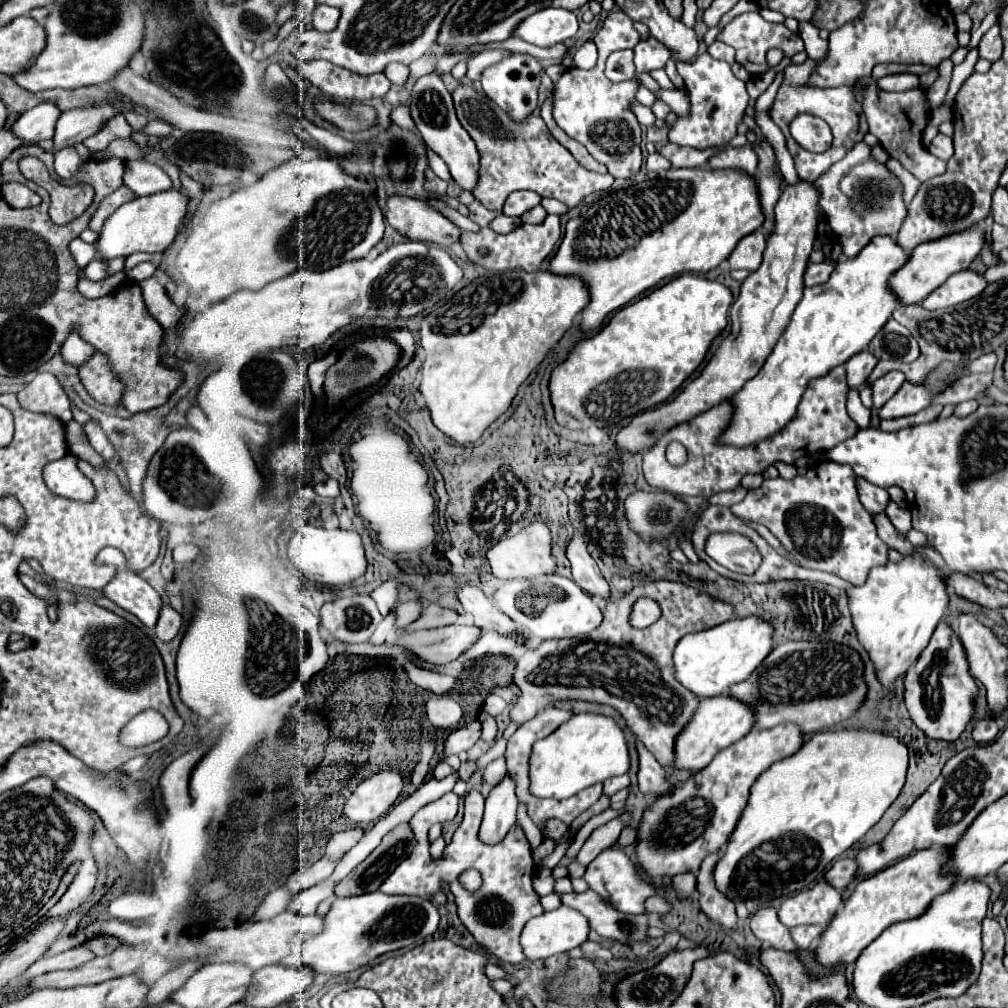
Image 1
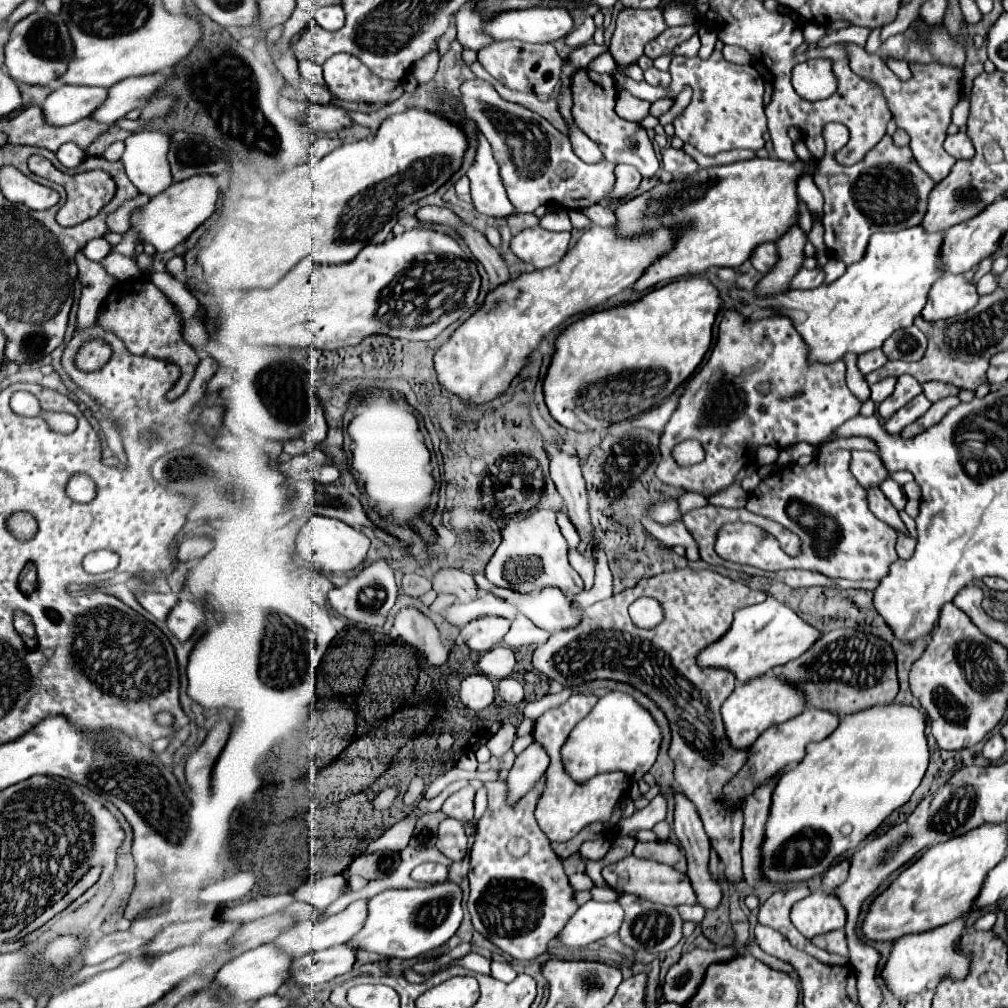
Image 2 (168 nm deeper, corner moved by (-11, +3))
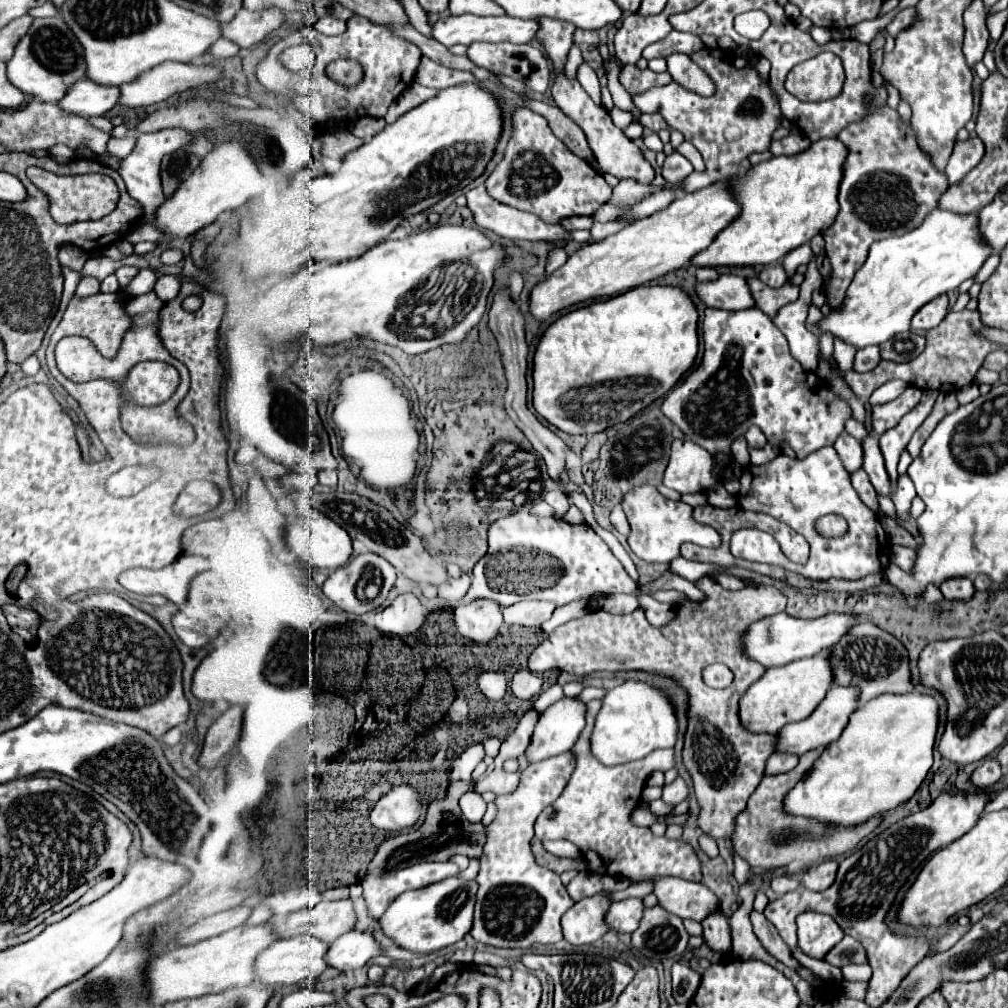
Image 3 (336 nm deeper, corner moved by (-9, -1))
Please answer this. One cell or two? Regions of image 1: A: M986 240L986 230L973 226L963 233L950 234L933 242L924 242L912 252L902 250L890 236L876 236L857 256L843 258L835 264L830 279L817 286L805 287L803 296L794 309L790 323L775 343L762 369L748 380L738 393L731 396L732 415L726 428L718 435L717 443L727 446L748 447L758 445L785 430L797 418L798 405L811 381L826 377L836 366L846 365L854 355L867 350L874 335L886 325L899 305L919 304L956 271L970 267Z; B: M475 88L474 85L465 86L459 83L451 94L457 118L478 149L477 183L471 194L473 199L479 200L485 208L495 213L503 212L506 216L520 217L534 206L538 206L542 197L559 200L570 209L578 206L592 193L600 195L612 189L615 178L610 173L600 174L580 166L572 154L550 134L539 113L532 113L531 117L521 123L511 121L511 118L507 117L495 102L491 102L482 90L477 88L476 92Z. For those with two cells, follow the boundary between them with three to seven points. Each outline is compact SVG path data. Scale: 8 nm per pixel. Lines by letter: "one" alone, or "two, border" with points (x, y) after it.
A: two, border (909, 253), (905, 262), (887, 278), (887, 287), (899, 304)
B: two, border (541, 197), (535, 191), (517, 189), (505, 198), (501, 207), (502, 211)

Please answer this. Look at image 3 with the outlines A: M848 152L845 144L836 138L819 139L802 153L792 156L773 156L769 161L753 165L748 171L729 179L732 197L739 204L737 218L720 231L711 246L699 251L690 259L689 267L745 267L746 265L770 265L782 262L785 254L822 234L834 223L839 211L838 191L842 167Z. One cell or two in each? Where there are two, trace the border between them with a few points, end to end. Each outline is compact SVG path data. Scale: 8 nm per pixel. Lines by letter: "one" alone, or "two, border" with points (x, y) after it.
A: one

